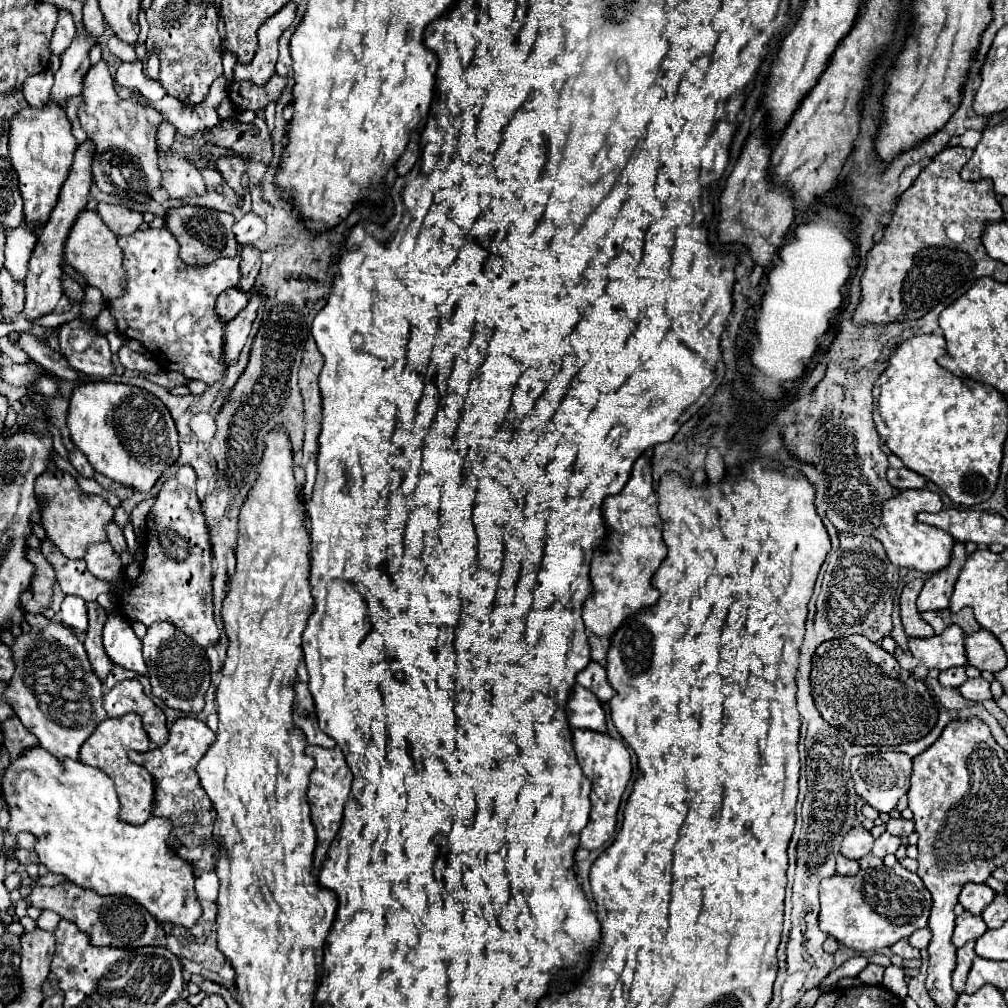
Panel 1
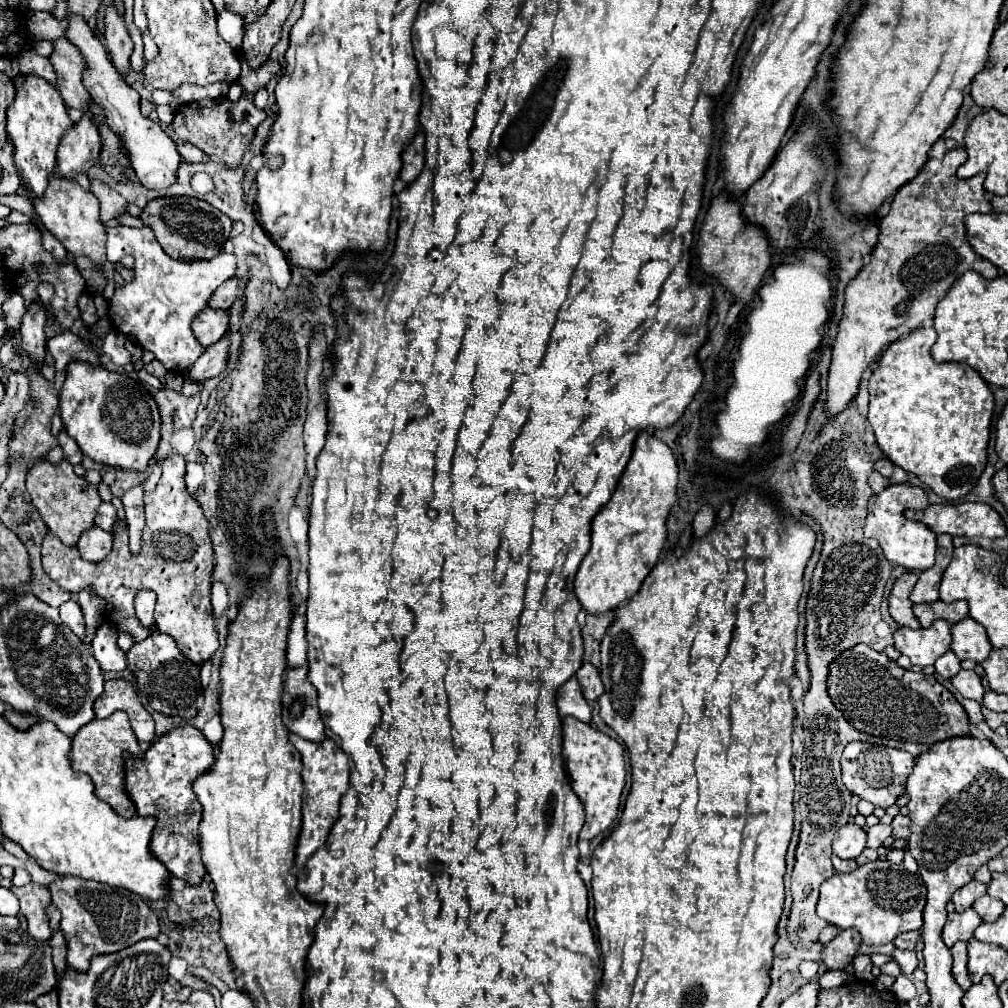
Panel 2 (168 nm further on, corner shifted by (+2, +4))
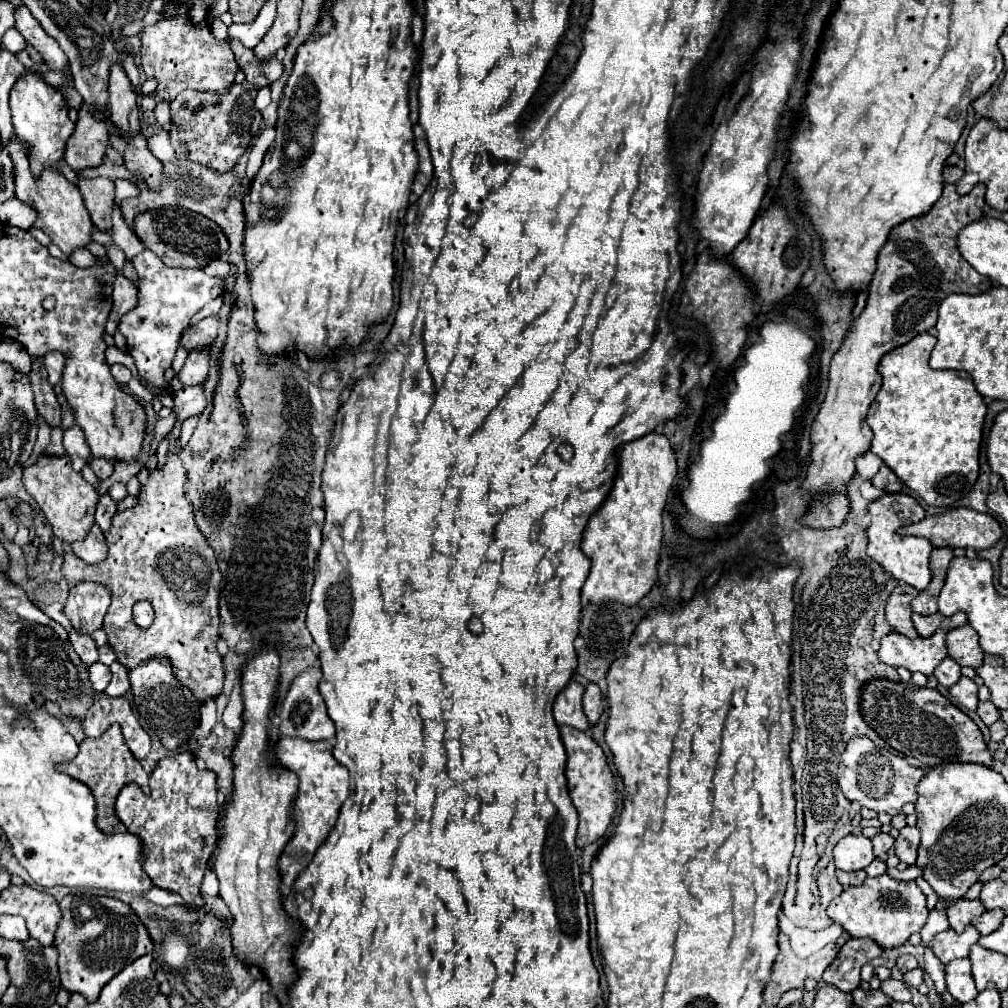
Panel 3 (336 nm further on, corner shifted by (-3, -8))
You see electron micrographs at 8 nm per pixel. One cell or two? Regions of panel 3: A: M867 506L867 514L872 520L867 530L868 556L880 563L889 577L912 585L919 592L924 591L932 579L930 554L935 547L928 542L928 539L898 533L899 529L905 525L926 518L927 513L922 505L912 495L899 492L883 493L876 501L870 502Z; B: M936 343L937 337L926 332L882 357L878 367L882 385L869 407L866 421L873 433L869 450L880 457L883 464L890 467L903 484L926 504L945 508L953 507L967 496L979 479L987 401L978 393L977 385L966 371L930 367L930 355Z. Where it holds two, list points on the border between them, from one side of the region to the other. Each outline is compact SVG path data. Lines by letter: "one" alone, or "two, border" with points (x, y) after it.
A: one
B: one

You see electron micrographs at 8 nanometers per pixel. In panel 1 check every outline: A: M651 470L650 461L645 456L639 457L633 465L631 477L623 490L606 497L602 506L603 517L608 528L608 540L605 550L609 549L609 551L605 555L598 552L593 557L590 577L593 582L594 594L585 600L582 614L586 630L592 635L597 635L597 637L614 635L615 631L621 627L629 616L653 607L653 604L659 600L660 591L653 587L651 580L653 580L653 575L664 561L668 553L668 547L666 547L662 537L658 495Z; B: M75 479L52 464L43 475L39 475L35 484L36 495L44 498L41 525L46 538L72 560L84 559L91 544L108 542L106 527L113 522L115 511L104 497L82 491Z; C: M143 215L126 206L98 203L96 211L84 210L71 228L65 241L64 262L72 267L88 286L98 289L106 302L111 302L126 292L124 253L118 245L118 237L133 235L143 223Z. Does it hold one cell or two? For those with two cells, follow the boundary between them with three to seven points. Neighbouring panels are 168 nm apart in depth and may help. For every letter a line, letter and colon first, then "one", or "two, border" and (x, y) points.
A: one
B: one
C: two, border (96, 211), (104, 224), (117, 237)

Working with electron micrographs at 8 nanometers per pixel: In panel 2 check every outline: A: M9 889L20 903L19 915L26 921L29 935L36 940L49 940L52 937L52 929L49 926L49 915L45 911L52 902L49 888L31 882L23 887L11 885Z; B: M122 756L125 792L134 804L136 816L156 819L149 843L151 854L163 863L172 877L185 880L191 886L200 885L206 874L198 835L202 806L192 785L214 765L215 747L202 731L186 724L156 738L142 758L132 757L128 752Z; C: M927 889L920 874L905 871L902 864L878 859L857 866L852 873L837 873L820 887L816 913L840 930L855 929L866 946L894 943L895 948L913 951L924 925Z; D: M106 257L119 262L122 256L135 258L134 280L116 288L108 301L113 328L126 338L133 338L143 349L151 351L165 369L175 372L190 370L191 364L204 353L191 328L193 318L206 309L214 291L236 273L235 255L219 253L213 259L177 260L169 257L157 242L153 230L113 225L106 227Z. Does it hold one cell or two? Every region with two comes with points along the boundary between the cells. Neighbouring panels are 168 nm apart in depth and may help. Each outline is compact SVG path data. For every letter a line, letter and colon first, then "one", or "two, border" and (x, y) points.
A: one
B: one
C: two, border (920, 931), (908, 930), (902, 932), (892, 942)
D: one

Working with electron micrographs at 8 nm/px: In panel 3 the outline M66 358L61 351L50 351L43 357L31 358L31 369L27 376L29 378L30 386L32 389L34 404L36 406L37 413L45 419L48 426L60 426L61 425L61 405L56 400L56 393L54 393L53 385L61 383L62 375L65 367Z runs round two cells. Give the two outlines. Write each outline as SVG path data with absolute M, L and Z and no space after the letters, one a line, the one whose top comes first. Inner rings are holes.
M50 351L43 355L44 368L52 386L61 383L65 362L66 358L64 358L64 354L61 354L61 351Z
M43 357L31 358L31 369L27 374L32 389L37 413L45 419L48 426L61 425L61 405L44 368Z

